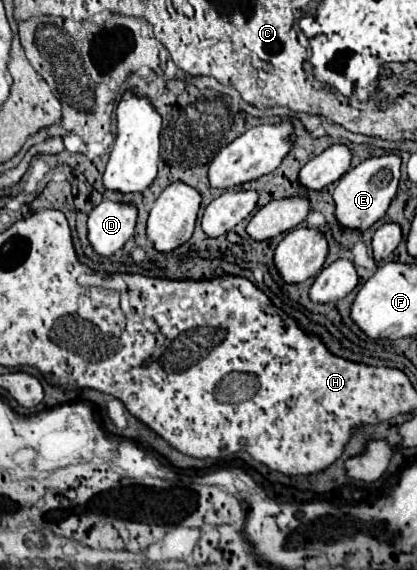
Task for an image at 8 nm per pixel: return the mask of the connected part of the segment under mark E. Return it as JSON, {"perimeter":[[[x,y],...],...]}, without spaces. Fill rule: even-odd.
{"perimeter":[[[383,155],[383,157],[371,157],[359,163],[357,167],[349,169],[337,183],[333,191],[335,201],[335,221],[339,227],[349,231],[367,231],[375,221],[379,221],[385,211],[389,209],[391,199],[397,193],[399,185],[399,167],[401,159],[397,155]]]}

